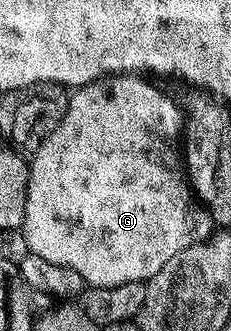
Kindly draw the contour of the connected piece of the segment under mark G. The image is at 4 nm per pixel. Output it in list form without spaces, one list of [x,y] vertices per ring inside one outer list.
[[[116,73],[95,79],[83,87],[76,87],[67,96],[67,108],[61,121],[45,137],[45,141],[30,156],[27,172],[27,200],[25,201],[25,221],[22,225],[23,236],[27,242],[27,250],[37,257],[45,257],[45,261],[53,261],[53,265],[69,265],[76,273],[81,273],[84,284],[93,287],[112,287],[126,283],[141,283],[152,279],[177,253],[189,249],[189,245],[199,243],[212,234],[211,214],[202,203],[198,202],[192,192],[191,184],[185,174],[184,164],[180,156],[171,148],[171,142],[181,135],[181,111],[171,104],[170,99],[157,87],[146,83],[133,73]]]

